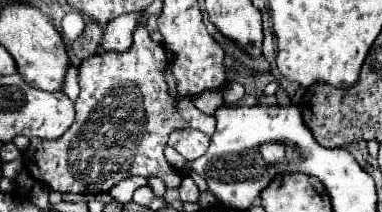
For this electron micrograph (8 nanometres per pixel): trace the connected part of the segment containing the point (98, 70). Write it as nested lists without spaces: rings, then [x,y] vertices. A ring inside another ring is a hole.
[[[144,25],[134,29],[134,43],[126,53],[96,53],[82,61],[80,73],[80,97],[74,103],[76,119],[72,127],[54,141],[30,139],[28,149],[22,153],[24,169],[36,179],[46,183],[52,191],[58,193],[80,193],[80,195],[98,195],[116,187],[122,179],[140,175],[140,177],[160,177],[166,187],[180,187],[182,175],[166,161],[164,147],[166,139],[172,131],[192,127],[212,135],[214,133],[214,117],[202,113],[192,105],[192,99],[176,99],[168,91],[168,83],[164,79],[166,73],[166,53],[160,43],[150,39],[150,33]]]

